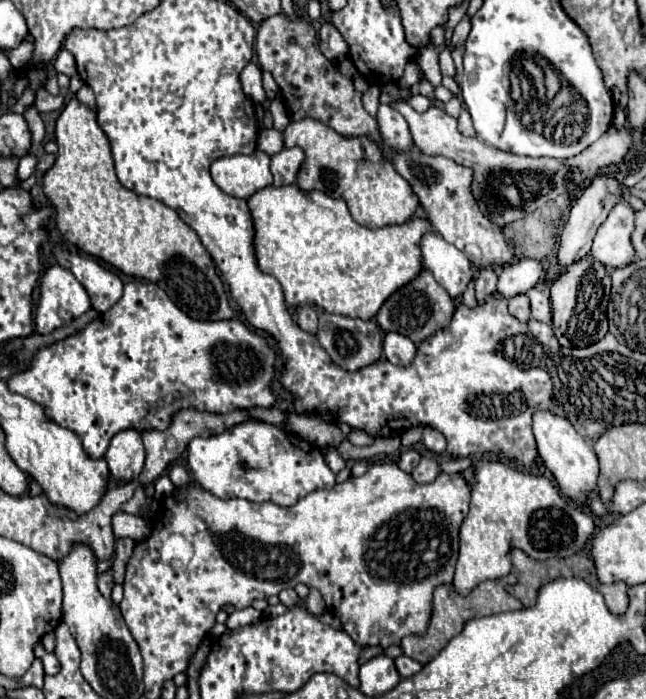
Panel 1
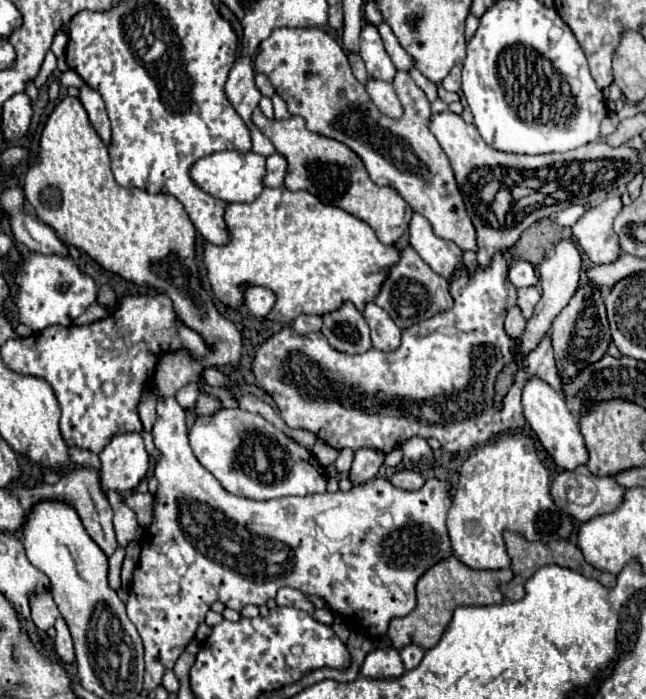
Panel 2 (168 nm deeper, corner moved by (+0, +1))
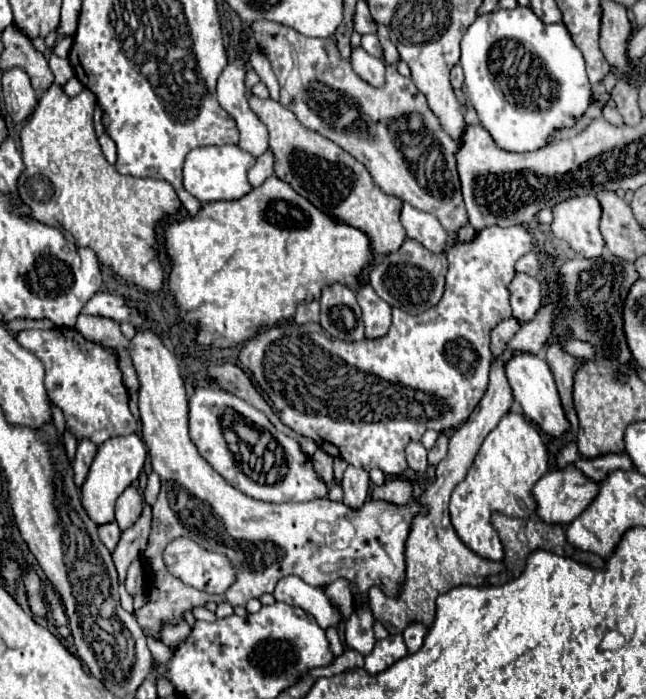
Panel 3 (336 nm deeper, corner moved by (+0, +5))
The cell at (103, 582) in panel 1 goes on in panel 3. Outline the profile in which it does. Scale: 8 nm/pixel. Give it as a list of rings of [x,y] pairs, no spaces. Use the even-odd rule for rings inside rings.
[[[146,503],[138,523],[134,523],[134,527],[130,527],[122,533],[120,543],[118,543],[116,551],[112,553],[114,565],[116,565],[118,575],[120,575],[120,583],[124,581],[130,563],[134,559],[142,557],[142,551],[146,549],[146,541],[148,541],[148,535],[150,535],[150,525],[152,525],[152,509]]]

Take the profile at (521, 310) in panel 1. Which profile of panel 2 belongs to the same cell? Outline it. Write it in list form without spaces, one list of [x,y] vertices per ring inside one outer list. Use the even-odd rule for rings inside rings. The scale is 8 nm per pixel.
[[[514,305],[514,307],[508,311],[504,327],[506,327],[506,333],[508,333],[510,337],[516,337],[516,339],[522,337],[522,331],[526,329],[526,319],[524,319],[524,315],[522,315],[522,311],[520,311],[518,305]]]

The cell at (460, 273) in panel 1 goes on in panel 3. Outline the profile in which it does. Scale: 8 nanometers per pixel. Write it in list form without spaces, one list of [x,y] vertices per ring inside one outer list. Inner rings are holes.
[[[402,203],[400,211],[402,227],[406,229],[406,235],[410,239],[420,241],[428,251],[440,253],[446,249],[446,237],[448,233],[438,223],[438,219],[426,211],[414,209],[410,203]]]

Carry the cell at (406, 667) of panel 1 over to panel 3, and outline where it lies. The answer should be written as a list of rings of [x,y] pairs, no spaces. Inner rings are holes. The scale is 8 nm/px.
[[[410,623],[406,629],[404,629],[404,641],[406,641],[406,647],[408,647],[408,653],[416,653],[422,643],[424,643],[424,635],[426,635],[426,627],[422,623]]]

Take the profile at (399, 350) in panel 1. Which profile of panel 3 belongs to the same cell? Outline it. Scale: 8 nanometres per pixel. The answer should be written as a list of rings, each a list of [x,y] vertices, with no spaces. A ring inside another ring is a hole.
[[[364,283],[358,289],[358,305],[362,309],[362,319],[366,327],[366,337],[382,337],[390,327],[390,305],[376,295],[370,283]]]

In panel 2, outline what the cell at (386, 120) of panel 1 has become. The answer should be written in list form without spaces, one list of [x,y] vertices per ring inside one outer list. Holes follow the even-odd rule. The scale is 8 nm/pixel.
[[[370,77],[366,83],[366,91],[368,91],[370,99],[374,101],[374,105],[378,107],[378,111],[382,111],[382,115],[390,115],[390,119],[402,117],[402,105],[392,89],[392,83]]]

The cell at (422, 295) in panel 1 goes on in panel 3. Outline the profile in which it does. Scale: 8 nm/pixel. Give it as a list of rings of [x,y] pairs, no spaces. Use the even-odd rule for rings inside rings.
[[[406,239],[396,253],[390,253],[380,265],[370,273],[370,285],[374,291],[392,307],[400,307],[412,315],[434,307],[444,293],[444,277],[448,271],[446,253],[426,251],[418,241]]]

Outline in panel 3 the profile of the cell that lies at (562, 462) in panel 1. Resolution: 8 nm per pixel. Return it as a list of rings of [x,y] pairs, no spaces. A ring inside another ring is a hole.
[[[514,351],[510,355],[510,359],[504,363],[504,369],[506,369],[508,383],[512,387],[512,395],[520,403],[524,415],[528,419],[536,421],[548,435],[552,435],[552,437],[564,435],[570,425],[568,425],[568,419],[562,411],[558,391],[556,391],[556,385],[554,385],[554,377],[552,377],[552,371],[550,371],[548,363],[542,357],[536,357],[532,353]]]

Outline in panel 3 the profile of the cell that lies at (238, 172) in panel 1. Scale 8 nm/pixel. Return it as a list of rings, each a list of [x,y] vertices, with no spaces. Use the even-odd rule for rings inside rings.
[[[236,145],[222,147],[198,147],[186,155],[184,163],[184,189],[194,195],[200,203],[212,201],[234,201],[252,191],[248,183],[248,169],[254,165],[254,157]]]

